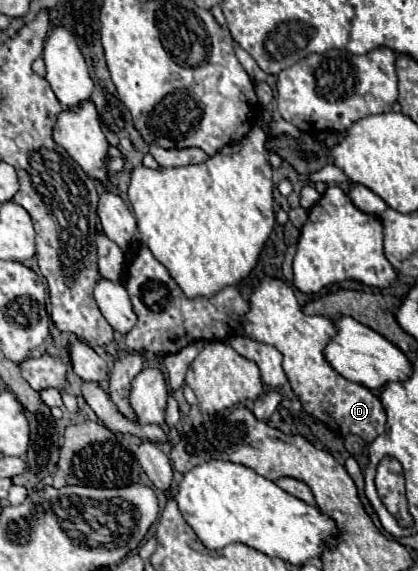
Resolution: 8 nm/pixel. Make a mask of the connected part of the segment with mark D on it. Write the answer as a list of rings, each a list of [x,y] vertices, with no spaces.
[[[263,277],[249,297],[249,311],[239,319],[245,333],[261,343],[273,345],[283,355],[283,371],[291,383],[291,389],[299,397],[303,409],[323,421],[339,435],[355,433],[363,441],[371,443],[385,431],[385,409],[379,397],[367,387],[343,379],[331,369],[323,357],[323,347],[335,335],[335,325],[327,317],[305,315],[293,289],[273,277]]]

